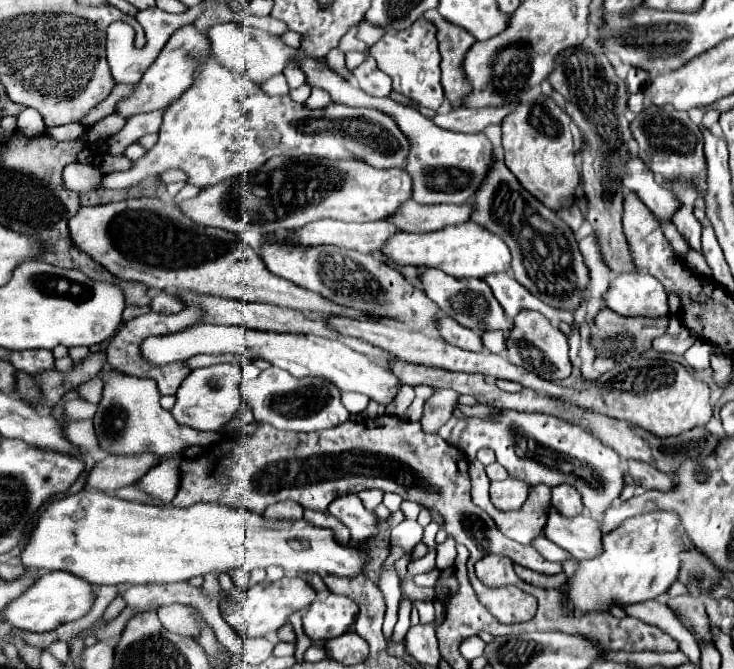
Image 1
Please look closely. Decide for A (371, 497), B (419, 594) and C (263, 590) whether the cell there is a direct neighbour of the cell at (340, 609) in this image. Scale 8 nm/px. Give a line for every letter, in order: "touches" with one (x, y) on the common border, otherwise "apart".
A: apart
B: apart
C: touches (311, 603)

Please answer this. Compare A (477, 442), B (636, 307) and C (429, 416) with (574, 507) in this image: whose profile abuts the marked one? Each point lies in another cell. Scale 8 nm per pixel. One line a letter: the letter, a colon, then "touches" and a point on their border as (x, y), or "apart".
A: touches (575, 488)
B: apart
C: apart

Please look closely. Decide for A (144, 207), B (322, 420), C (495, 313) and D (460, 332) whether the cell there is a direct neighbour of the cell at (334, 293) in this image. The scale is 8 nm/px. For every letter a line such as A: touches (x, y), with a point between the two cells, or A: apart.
A: touches (313, 290)
B: apart
C: touches (430, 300)
D: touches (435, 319)

